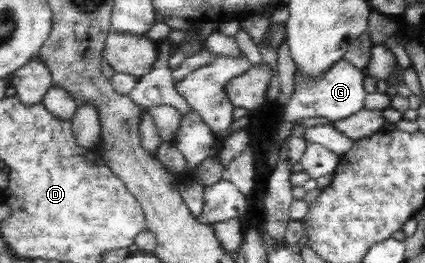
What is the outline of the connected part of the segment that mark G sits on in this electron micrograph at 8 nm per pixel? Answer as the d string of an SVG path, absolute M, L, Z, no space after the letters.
M343 59L332 65L332 69L327 74L320 75L318 79L305 79L303 75L294 75L294 93L285 105L277 134L270 136L273 146L269 147L269 152L266 153L269 155L276 142L281 144L288 138L299 120L324 117L330 120L330 123L336 123L364 110L364 100L368 95L368 92L364 91L364 79L364 73L360 69Z

